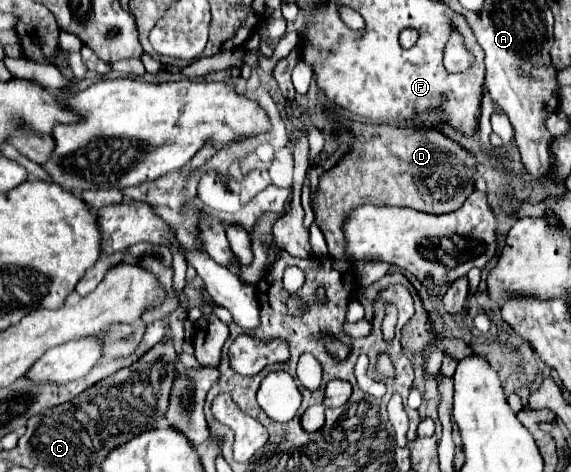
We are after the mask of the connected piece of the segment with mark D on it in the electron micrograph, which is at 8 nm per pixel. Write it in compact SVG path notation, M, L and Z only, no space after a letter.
M339 121L341 127L347 127L351 133L353 133L353 145L351 149L343 155L343 161L337 161L337 165L333 165L329 171L323 171L321 177L319 177L319 185L317 185L317 191L313 193L313 213L315 213L315 221L321 229L321 233L325 235L325 241L329 245L329 253L331 257L335 259L349 259L349 255L345 253L345 239L343 239L343 231L339 229L341 227L341 221L343 217L363 205L363 203L377 203L377 205L395 205L395 207L411 207L411 209L435 209L437 215L441 213L451 213L455 209L459 209L463 205L463 201L475 191L475 181L473 181L473 175L477 173L477 159L475 155L471 155L465 147L457 145L455 141L443 137L441 131L437 131L435 127L429 127L429 129L395 129L395 127L387 127L387 125L371 125L371 123L359 123L359 121Z

